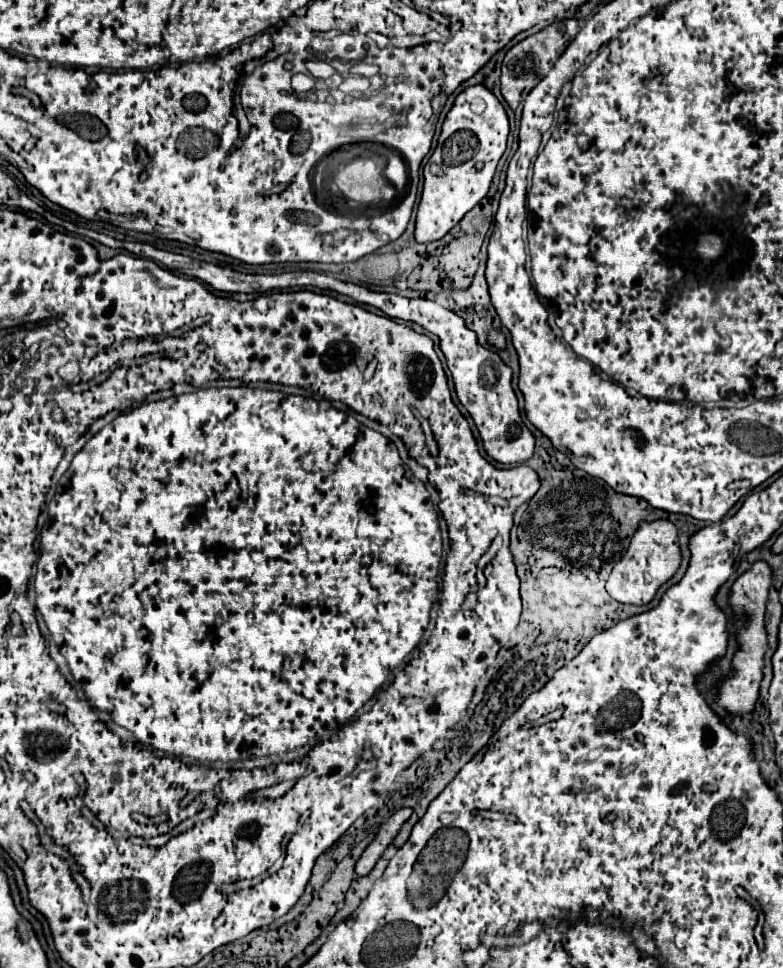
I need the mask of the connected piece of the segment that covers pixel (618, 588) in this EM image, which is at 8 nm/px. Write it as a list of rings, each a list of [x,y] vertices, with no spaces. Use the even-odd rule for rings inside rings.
[[[669,520],[641,524],[639,532],[635,532],[635,536],[631,538],[627,554],[613,568],[607,582],[607,592],[613,600],[623,604],[635,604],[635,606],[649,604],[655,598],[657,590],[675,576],[679,566],[681,566],[681,548],[677,538],[677,528]]]

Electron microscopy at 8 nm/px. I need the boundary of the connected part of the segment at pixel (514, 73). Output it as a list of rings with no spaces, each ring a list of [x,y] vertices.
[[[577,20],[553,22],[547,28],[543,28],[541,32],[525,38],[523,42],[513,46],[505,54],[505,60],[503,60],[503,66],[501,66],[501,94],[503,94],[505,102],[509,104],[509,108],[519,106],[523,92],[529,92],[545,76],[545,72],[555,64],[555,60],[563,54],[569,40],[573,40],[577,36],[577,32],[579,32]]]

